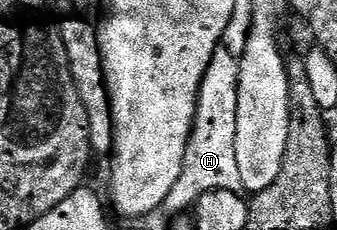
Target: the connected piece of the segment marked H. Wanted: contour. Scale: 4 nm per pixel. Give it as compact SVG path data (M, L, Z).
M221 46L216 49L214 58L210 62L210 66L206 70L206 74L202 80L202 86L200 87L200 98L199 102L196 104L196 121L193 122L192 134L189 138L188 146L185 148L184 161L181 164L181 174L178 176L178 180L174 183L173 189L170 190L170 194L166 195L166 200L163 204L163 211L166 212L180 212L176 214L184 214L184 212L193 207L196 201L200 197L205 196L207 192L217 192L218 190L226 190L227 192L244 192L244 187L242 186L242 177L240 171L238 170L238 153L234 151L234 134L238 134L238 78L240 77L240 56L237 53L232 53L227 46Z

